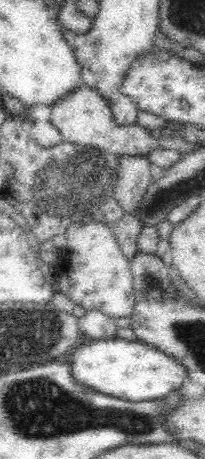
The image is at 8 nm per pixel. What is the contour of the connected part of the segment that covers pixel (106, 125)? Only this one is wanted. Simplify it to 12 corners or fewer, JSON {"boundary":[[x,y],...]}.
{"boundary":[[83,85],[51,106],[63,141],[116,156],[185,148],[179,136],[119,124]]}

